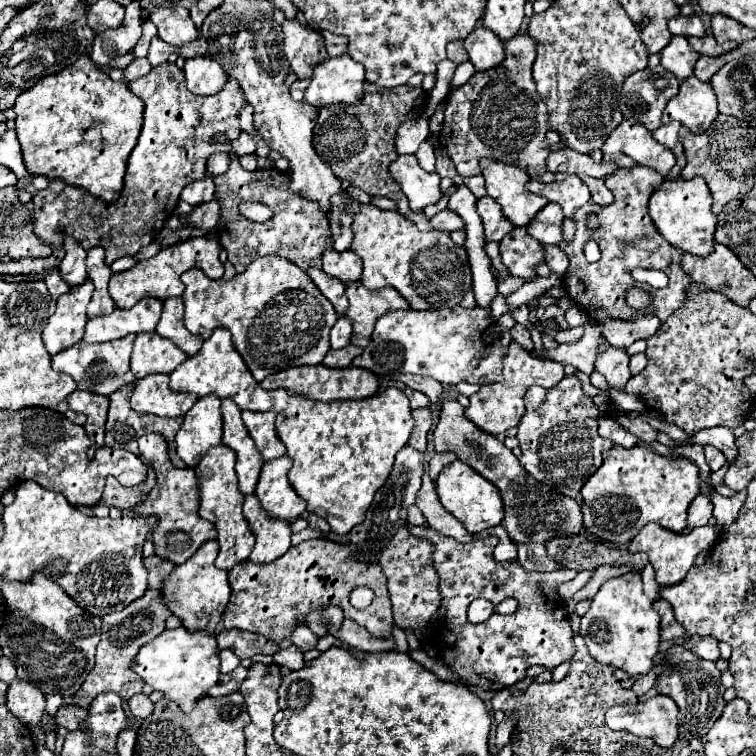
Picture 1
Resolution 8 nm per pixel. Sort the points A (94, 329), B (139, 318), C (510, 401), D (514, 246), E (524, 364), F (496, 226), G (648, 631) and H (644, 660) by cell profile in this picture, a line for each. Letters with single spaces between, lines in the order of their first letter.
A B
C E
D
F
G H

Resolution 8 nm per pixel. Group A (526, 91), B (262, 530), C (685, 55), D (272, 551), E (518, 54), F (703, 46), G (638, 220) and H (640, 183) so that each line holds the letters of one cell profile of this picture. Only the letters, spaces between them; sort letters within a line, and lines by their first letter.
A E
B D
C
F
G H

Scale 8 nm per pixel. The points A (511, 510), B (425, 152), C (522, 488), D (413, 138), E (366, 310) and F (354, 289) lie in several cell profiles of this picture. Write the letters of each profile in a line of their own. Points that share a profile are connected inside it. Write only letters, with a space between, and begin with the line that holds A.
A C
B
D
E F

